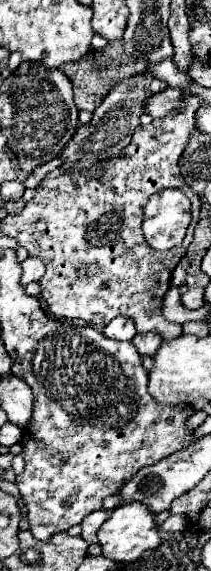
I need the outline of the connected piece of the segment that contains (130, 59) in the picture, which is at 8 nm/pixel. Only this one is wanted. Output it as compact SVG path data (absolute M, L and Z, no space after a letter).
M115 40L109 42L103 50L89 50L79 62L71 62L71 64L63 64L61 72L71 80L73 84L73 94L75 94L75 106L79 110L87 110L93 112L103 98L107 96L107 92L123 78L144 73L148 68L147 58L135 60L135 56L127 56L123 52L123 40Z

